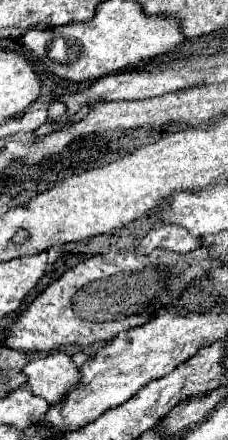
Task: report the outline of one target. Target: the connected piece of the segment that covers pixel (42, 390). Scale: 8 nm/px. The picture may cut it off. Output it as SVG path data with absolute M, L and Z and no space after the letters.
M54 352L50 356L30 360L22 372L28 376L28 386L32 392L46 398L50 404L62 402L66 394L82 384L78 366L64 352Z

